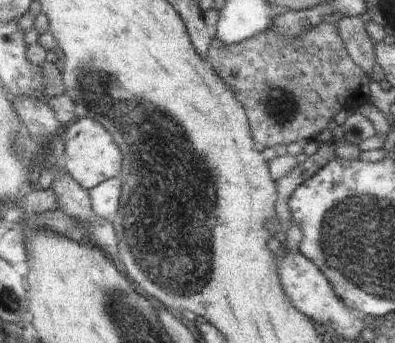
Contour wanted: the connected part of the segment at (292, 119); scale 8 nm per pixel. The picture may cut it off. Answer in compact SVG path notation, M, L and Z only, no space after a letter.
M324 20L314 29L302 33L302 37L286 43L284 39L276 37L272 31L260 32L254 37L232 45L226 45L220 39L213 37L206 53L208 53L206 61L216 73L220 73L220 77L226 79L226 85L232 87L232 93L238 99L240 107L244 107L244 113L252 127L252 137L256 145L262 147L276 147L280 143L288 145L300 139L313 140L324 127L334 126L333 120L336 115L332 115L330 119L330 111L338 112L349 105L357 107L363 103L370 103L369 75L364 73L350 57L335 23Z

